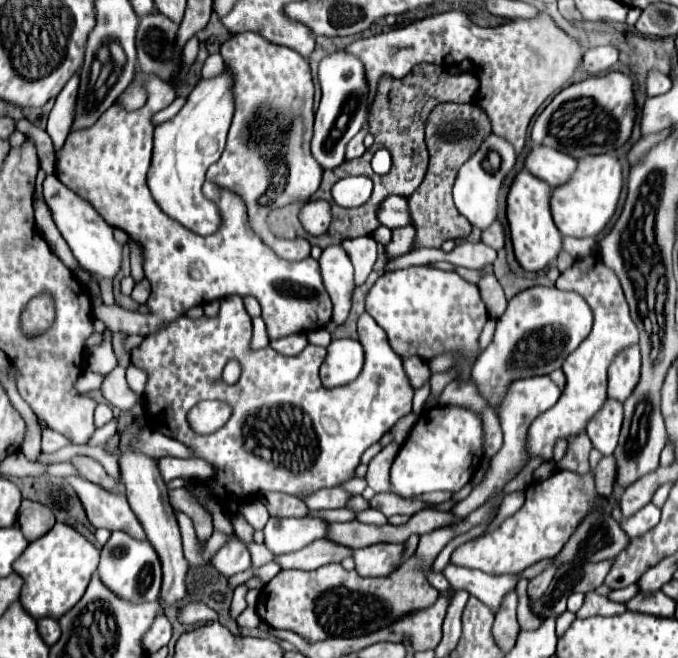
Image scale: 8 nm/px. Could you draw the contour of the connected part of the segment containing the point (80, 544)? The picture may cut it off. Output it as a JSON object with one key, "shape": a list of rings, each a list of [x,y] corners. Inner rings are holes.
{"shape":[[[56,522],[48,534],[30,542],[26,552],[14,562],[14,572],[24,580],[20,604],[36,620],[46,616],[58,620],[84,596],[98,560],[100,550],[92,542],[88,542],[68,524]]]}

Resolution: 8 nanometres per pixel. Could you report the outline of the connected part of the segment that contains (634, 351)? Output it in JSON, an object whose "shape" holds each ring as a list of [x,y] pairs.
{"shape":[[[638,344],[618,352],[608,368],[608,396],[620,402],[632,394],[640,378],[640,348]]]}

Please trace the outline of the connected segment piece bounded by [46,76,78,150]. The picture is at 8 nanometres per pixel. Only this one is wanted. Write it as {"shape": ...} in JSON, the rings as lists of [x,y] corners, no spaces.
{"shape":[[[78,76],[70,78],[70,82],[64,86],[64,90],[58,94],[56,104],[48,116],[46,132],[50,134],[56,150],[60,150],[64,146],[64,140],[70,134],[70,124],[74,120],[76,92],[78,92]]]}

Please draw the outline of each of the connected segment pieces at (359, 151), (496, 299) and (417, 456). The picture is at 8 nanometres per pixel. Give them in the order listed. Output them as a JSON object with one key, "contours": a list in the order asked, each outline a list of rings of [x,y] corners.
{"contours":[[[[368,122],[362,126],[362,130],[352,138],[352,142],[348,142],[348,148],[346,148],[346,160],[354,160],[354,158],[360,158],[364,154],[364,138],[366,134],[370,132],[370,126]]],[[[488,274],[488,276],[482,276],[482,280],[478,282],[478,288],[480,288],[480,296],[486,304],[486,310],[492,318],[500,318],[506,310],[506,296],[504,296],[504,290],[502,286],[498,284],[496,276]]],[[[434,406],[420,414],[402,444],[390,470],[390,492],[402,498],[416,498],[436,490],[458,492],[470,482],[482,456],[484,442],[480,416],[458,406]]]]}

